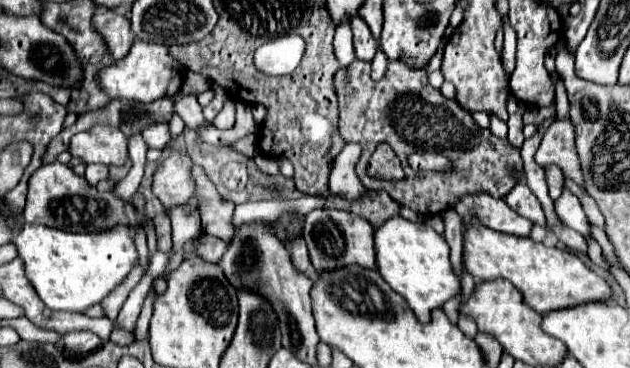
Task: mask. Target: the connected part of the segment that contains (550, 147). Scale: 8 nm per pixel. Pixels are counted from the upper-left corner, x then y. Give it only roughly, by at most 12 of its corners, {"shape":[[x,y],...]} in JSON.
{"shape":[[553,121],[535,153],[541,167],[559,165],[585,189],[575,133],[569,121]]}

